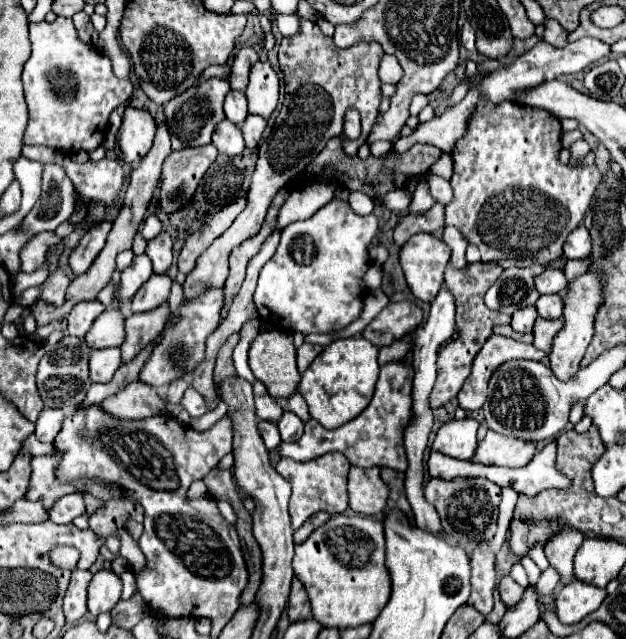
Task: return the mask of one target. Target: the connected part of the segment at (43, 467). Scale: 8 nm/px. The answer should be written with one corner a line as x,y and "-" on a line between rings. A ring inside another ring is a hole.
53,450
49,456
33,456
33,474
25,498
31,502
41,502
47,510
67,492
79,492
73,485
63,484
55,476
55,464
59,464
59,452

